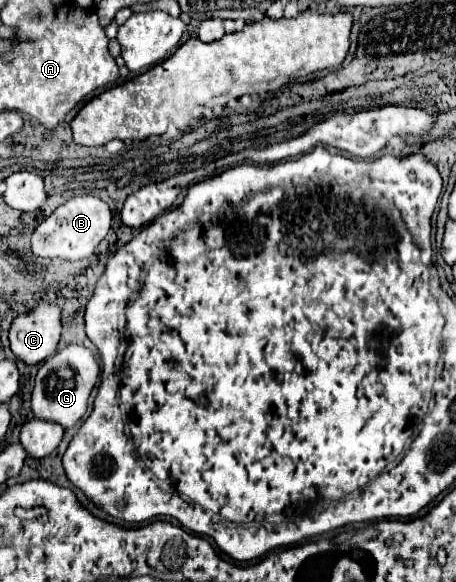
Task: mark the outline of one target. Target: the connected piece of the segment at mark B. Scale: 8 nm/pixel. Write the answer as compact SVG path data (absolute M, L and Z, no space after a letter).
M94 195L72 197L68 203L60 205L34 229L30 237L32 253L44 259L64 259L64 261L78 261L90 257L98 247L98 243L110 231L110 225L112 225L112 211L104 201L100 201Z

